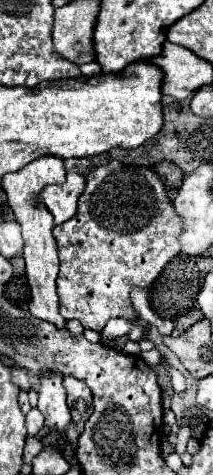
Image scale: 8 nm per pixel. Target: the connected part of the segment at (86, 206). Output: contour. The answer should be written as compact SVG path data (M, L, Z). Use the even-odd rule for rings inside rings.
M110 161L94 171L90 171L90 175L86 177L86 187L78 199L78 211L72 219L64 221L62 225L54 227L54 235L56 235L56 243L58 243L58 253L60 253L60 275L58 275L58 295L60 295L60 313L66 319L76 319L84 325L84 329L92 329L92 331L102 331L104 325L114 319L114 317L122 317L126 321L136 321L138 313L132 307L132 299L130 299L130 291L132 287L148 287L158 275L160 271L166 267L166 263L176 257L180 253L180 237L182 233L182 217L176 213L172 199L168 197L168 191L164 187L164 181L160 179L160 175L154 173L152 167L138 167L138 165L124 165L120 161Z

